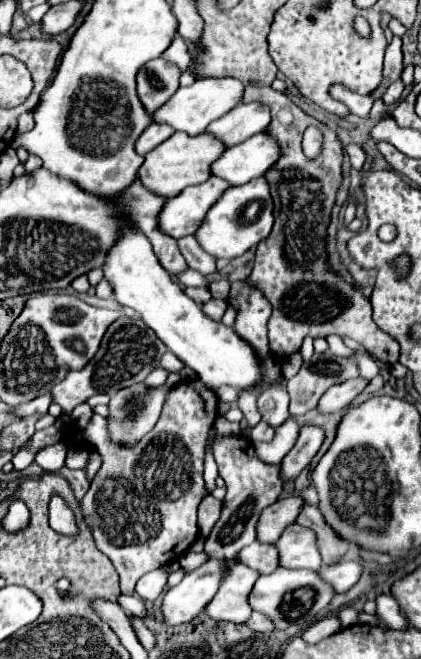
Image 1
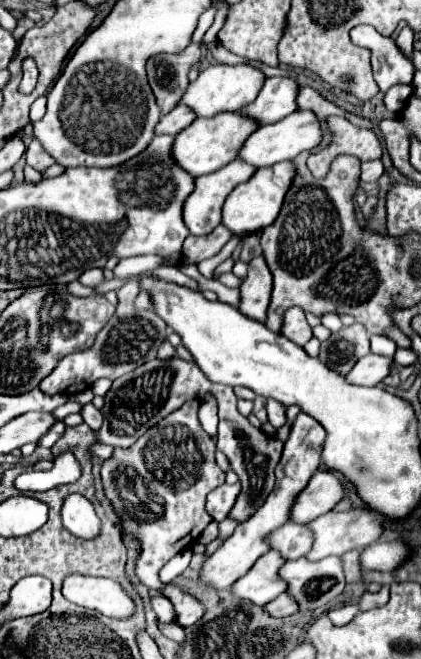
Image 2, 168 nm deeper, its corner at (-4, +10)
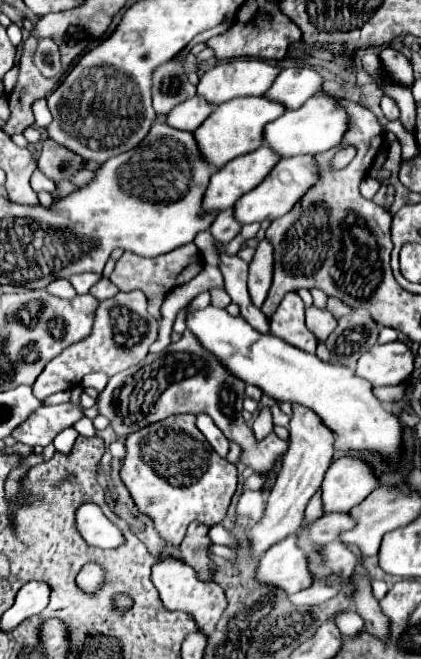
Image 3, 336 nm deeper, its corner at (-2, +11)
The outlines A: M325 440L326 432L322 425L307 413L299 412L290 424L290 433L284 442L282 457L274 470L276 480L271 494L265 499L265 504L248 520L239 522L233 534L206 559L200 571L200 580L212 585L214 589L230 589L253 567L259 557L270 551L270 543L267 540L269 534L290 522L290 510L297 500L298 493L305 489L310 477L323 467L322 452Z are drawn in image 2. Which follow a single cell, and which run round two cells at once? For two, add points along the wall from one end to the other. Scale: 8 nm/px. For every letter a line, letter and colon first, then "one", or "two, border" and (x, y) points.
A: one

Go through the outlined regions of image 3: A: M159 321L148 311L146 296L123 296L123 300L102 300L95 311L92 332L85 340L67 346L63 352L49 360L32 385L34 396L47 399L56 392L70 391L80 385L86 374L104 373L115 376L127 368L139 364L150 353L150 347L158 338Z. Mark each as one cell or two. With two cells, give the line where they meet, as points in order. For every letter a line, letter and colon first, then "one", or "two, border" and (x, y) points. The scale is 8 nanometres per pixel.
A: one

